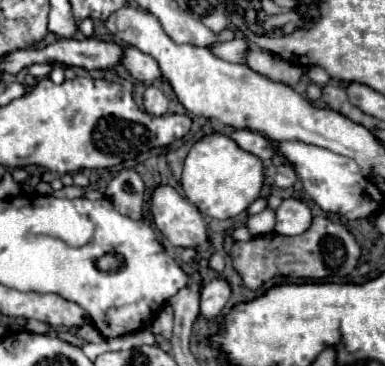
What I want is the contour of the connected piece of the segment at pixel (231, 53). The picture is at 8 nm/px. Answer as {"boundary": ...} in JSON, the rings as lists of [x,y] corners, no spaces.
{"boundary":[[[232,39],[232,41],[216,41],[214,45],[208,47],[210,53],[224,61],[232,63],[244,63],[244,53],[246,53],[246,41],[244,39]]]}

